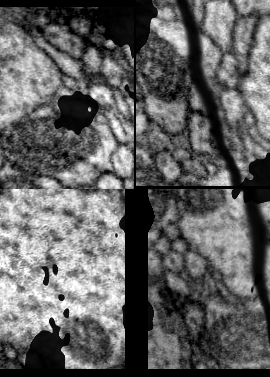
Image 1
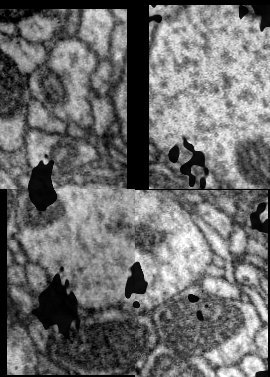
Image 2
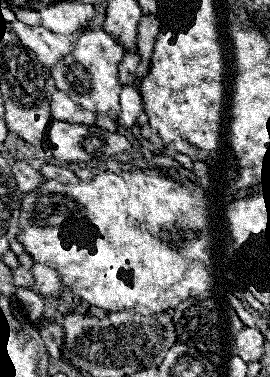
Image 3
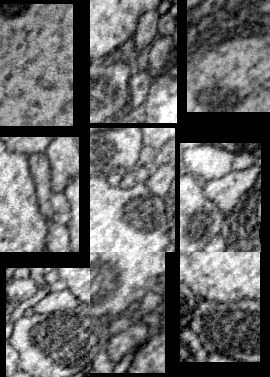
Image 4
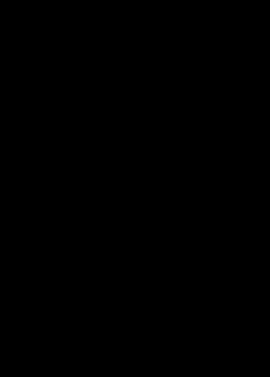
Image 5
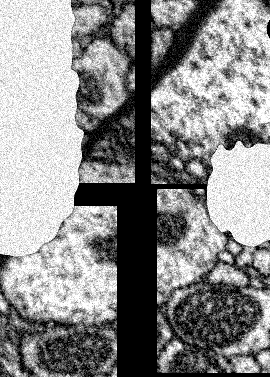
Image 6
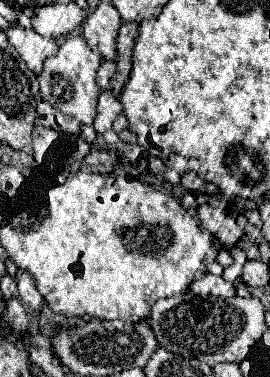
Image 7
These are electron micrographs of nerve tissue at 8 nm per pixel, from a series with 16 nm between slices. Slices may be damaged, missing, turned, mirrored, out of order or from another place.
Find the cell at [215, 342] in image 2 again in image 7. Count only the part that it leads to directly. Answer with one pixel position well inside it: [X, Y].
[211, 330]

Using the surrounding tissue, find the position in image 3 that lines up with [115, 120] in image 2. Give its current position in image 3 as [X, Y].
[143, 110]

